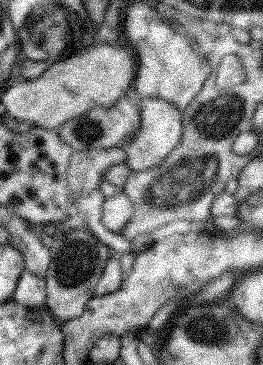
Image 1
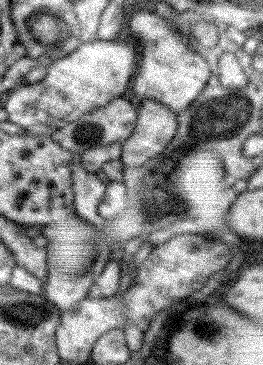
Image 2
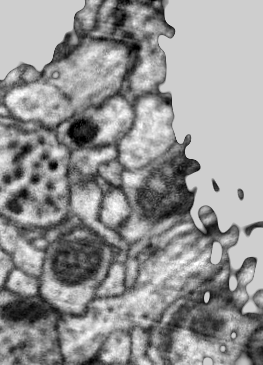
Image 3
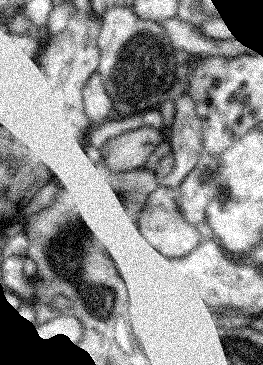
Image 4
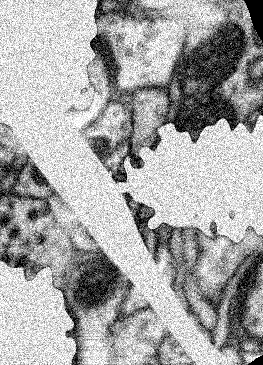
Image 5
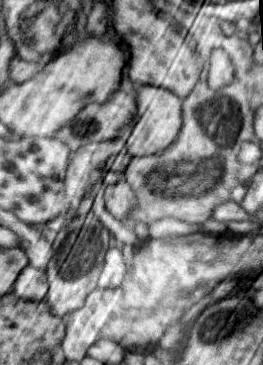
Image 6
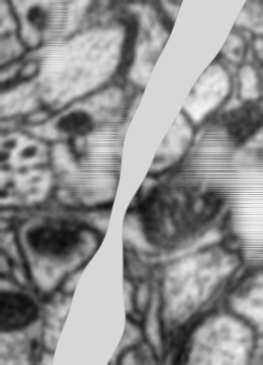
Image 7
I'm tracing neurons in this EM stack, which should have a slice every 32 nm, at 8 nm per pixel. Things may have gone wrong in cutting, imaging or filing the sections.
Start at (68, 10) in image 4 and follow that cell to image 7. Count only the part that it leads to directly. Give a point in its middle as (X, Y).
(141, 363)

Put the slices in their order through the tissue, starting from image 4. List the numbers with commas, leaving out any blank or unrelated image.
4, 6, 1, 3, 2, 5, 7

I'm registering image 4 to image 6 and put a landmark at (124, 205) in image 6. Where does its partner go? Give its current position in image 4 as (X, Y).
(126, 151)

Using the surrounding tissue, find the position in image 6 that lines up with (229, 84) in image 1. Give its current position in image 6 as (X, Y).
(223, 83)

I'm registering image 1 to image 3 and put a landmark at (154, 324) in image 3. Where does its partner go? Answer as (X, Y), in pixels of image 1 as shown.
(145, 322)

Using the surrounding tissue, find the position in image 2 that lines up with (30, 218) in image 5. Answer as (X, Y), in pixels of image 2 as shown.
(50, 163)

